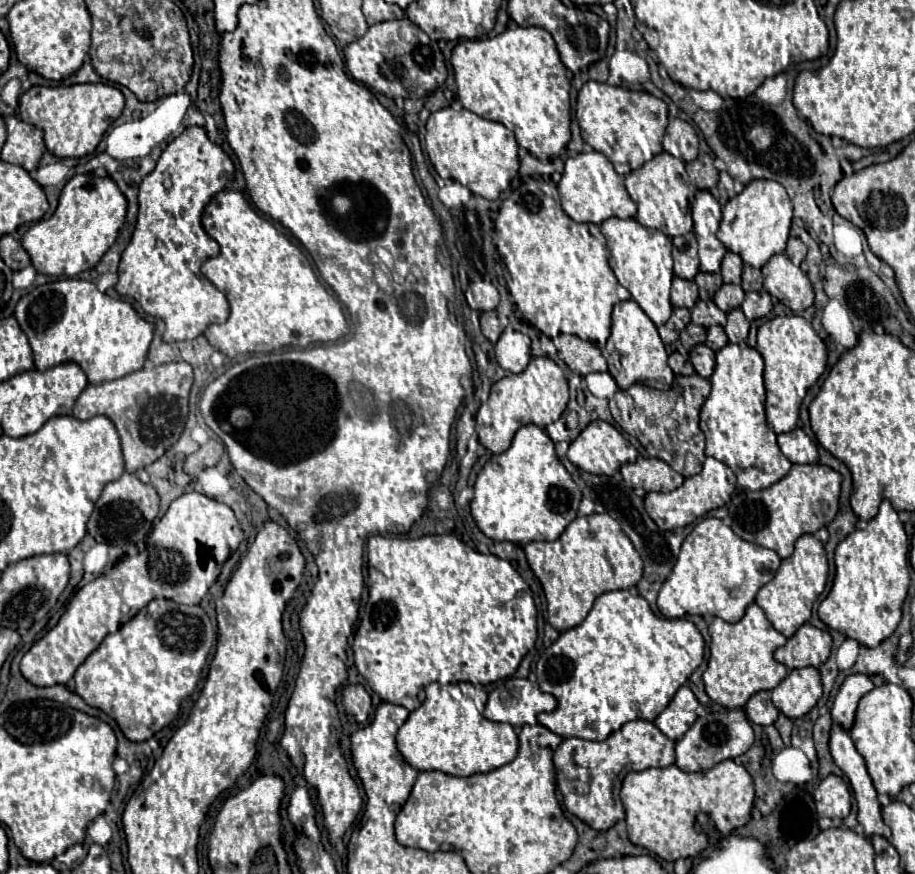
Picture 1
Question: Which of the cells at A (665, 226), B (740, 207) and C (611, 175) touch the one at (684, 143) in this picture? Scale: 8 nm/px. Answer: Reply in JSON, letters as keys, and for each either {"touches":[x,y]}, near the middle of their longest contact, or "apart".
{"A":{"touches":[674,157]},"B":"apart","C":"apart"}

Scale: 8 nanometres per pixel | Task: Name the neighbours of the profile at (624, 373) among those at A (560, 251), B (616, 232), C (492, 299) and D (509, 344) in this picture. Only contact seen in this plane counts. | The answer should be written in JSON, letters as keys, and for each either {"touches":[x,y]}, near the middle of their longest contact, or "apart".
{"A":{"touches":[611,321]},"B":{"touches":[644,312]},"C":"apart","D":"apart"}

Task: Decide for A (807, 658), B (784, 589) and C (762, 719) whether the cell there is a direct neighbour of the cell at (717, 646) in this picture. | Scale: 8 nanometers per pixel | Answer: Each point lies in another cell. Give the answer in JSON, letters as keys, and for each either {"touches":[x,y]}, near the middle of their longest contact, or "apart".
{"A":{"touches":[779,661]},"B":{"touches":[769,621]},"C":{"touches":[753,695]}}

